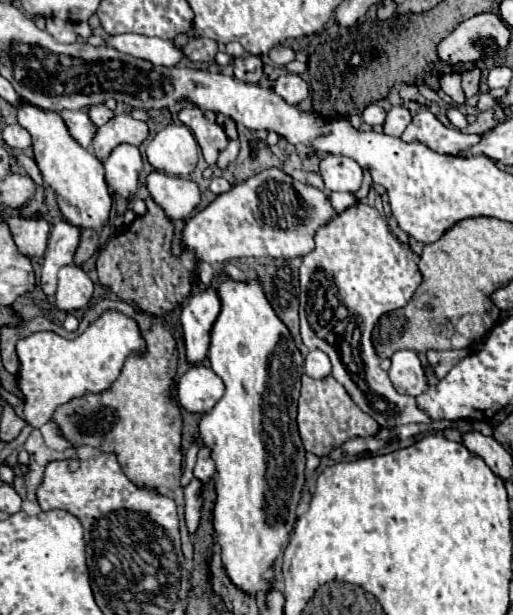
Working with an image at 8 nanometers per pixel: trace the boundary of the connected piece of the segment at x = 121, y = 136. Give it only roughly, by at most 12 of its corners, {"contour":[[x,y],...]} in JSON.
{"contour":[[128,113],[98,127],[94,153],[106,159],[120,143],[138,147],[150,127]]}

